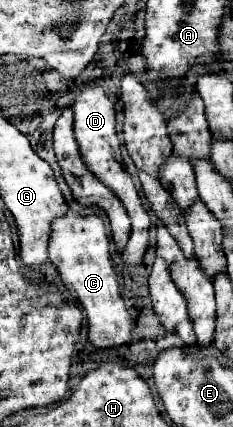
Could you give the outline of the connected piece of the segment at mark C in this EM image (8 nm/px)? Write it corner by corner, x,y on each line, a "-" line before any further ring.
66,214
52,222
50,236
50,262
60,274
62,284
80,300
88,318
88,340
96,350
118,348
132,340
132,318
120,298
116,272
110,260
110,240
104,232
100,216

